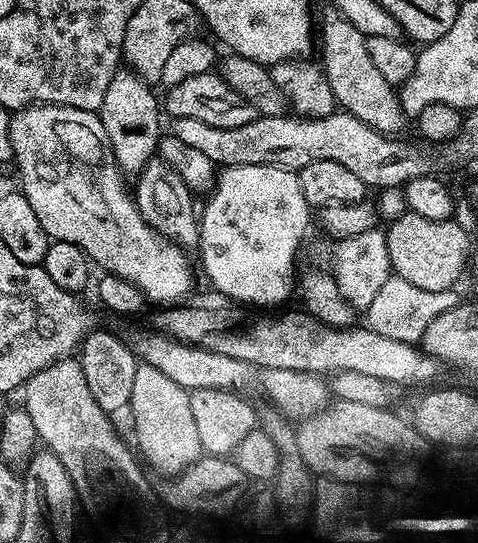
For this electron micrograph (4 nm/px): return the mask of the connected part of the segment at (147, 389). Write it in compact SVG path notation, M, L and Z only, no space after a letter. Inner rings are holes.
M138 362L135 389L131 389L127 411L133 414L133 435L137 438L135 447L140 458L145 463L149 462L161 475L176 477L195 460L202 458L199 428L195 426L189 396L190 392L175 385L175 381L171 381L171 377L166 377L160 369L155 369L155 365Z

